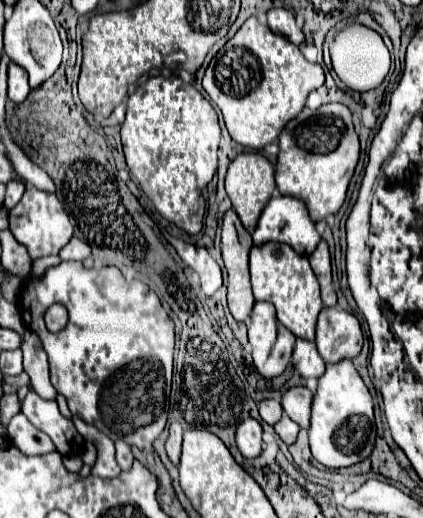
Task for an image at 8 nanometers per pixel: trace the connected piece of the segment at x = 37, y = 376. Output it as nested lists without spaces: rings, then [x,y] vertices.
[[[29,329],[25,331],[25,341],[21,345],[21,351],[23,351],[23,369],[31,377],[33,391],[43,399],[49,399],[49,401],[55,399],[57,391],[49,381],[47,355],[45,355],[37,335],[33,335],[33,331],[29,331]]]

